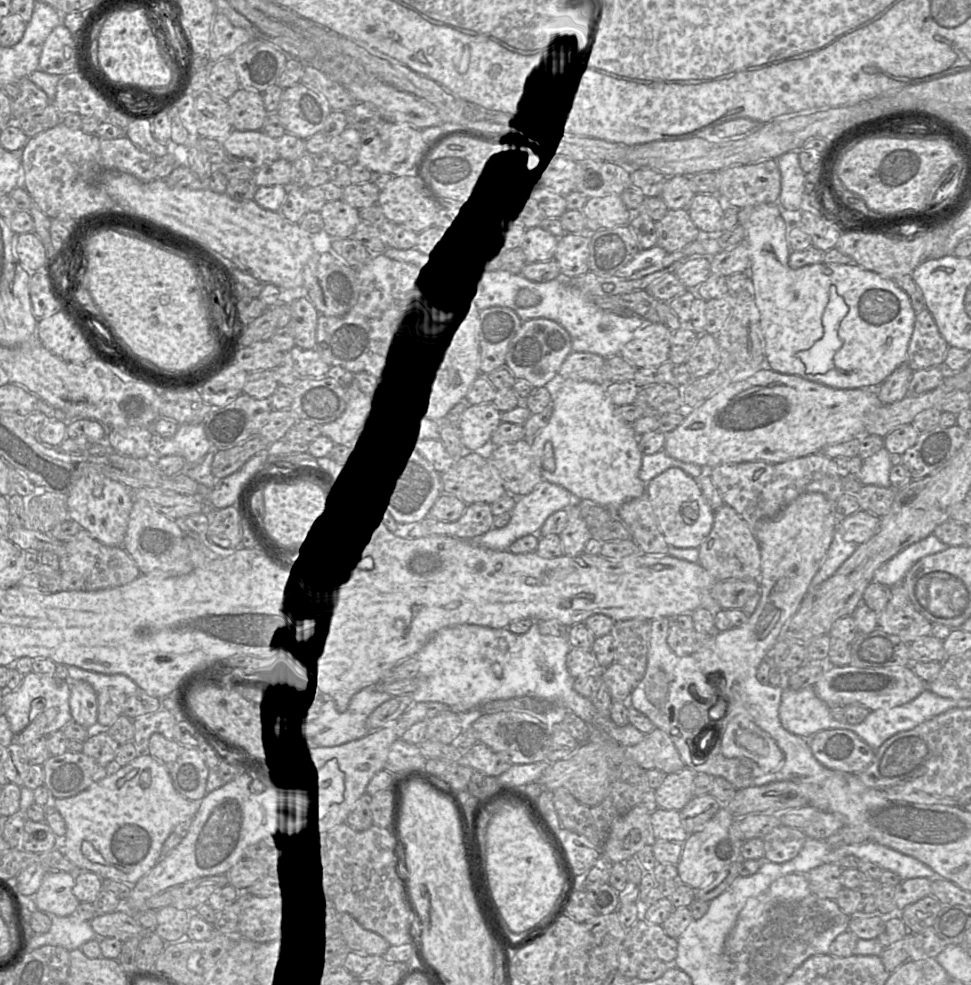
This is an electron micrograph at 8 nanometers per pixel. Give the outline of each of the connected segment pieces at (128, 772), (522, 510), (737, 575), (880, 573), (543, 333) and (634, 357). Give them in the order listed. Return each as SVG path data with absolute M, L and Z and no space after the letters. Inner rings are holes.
M141 754L126 766L111 772L104 779L97 781L78 795L64 799L54 799L51 801L51 808L56 809L61 814L66 824L65 836L63 838L59 838L59 847L55 847L54 849L62 851L64 855L79 868L79 870L95 873L103 880L115 880L129 885L134 885L161 859L162 846L174 828L185 820L192 820L199 807L200 801L188 800L175 790L170 775L166 767L161 762L149 754Z
M542 481L532 492L527 495L516 497L516 503L510 513L510 521L502 528L491 528L488 532L470 541L491 550L506 551L517 539L531 534L537 534L546 519L559 510L577 501L574 496L563 487Z
M729 505L714 511L714 523L707 538L698 547L698 563L717 581L758 579L761 572L761 550L754 530Z
M930 534L896 554L893 558L878 568L873 576L873 582L893 587L900 583L911 567L923 557L933 555L948 549L950 546Z
M477 307L473 336L478 347L480 375L507 368L516 379L525 379L534 387L545 386L551 381L572 352L570 334L562 325L547 318L523 321L508 307Z
M644 321L620 350L634 367L659 366L669 361L671 331L660 323Z

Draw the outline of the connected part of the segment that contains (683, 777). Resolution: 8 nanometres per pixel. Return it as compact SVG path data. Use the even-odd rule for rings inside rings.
M688 768L666 775L662 784L655 790L658 808L681 811L694 795L696 773Z

